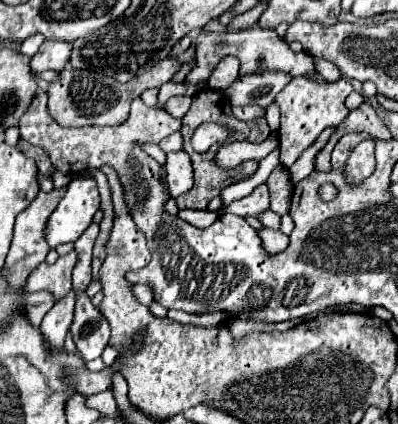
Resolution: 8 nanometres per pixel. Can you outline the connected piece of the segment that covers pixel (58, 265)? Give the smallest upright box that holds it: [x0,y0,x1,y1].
[25,251,77,299]

